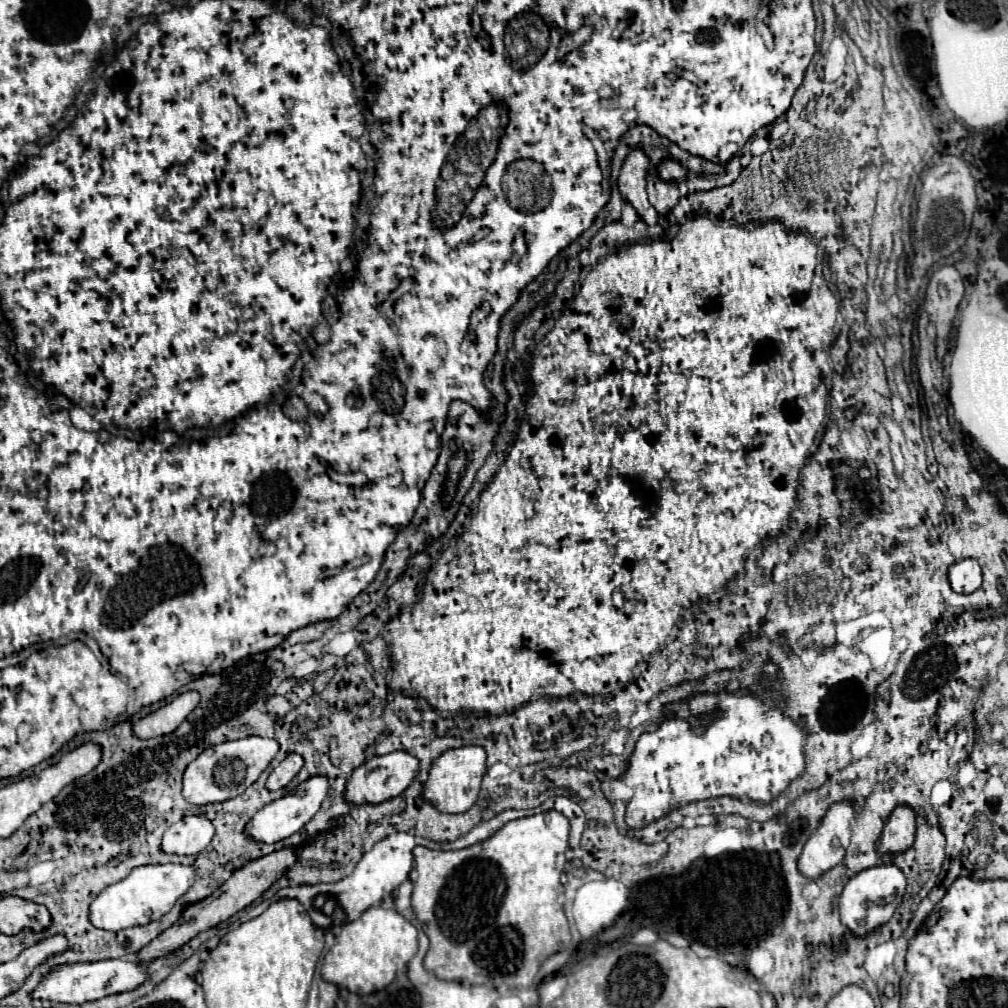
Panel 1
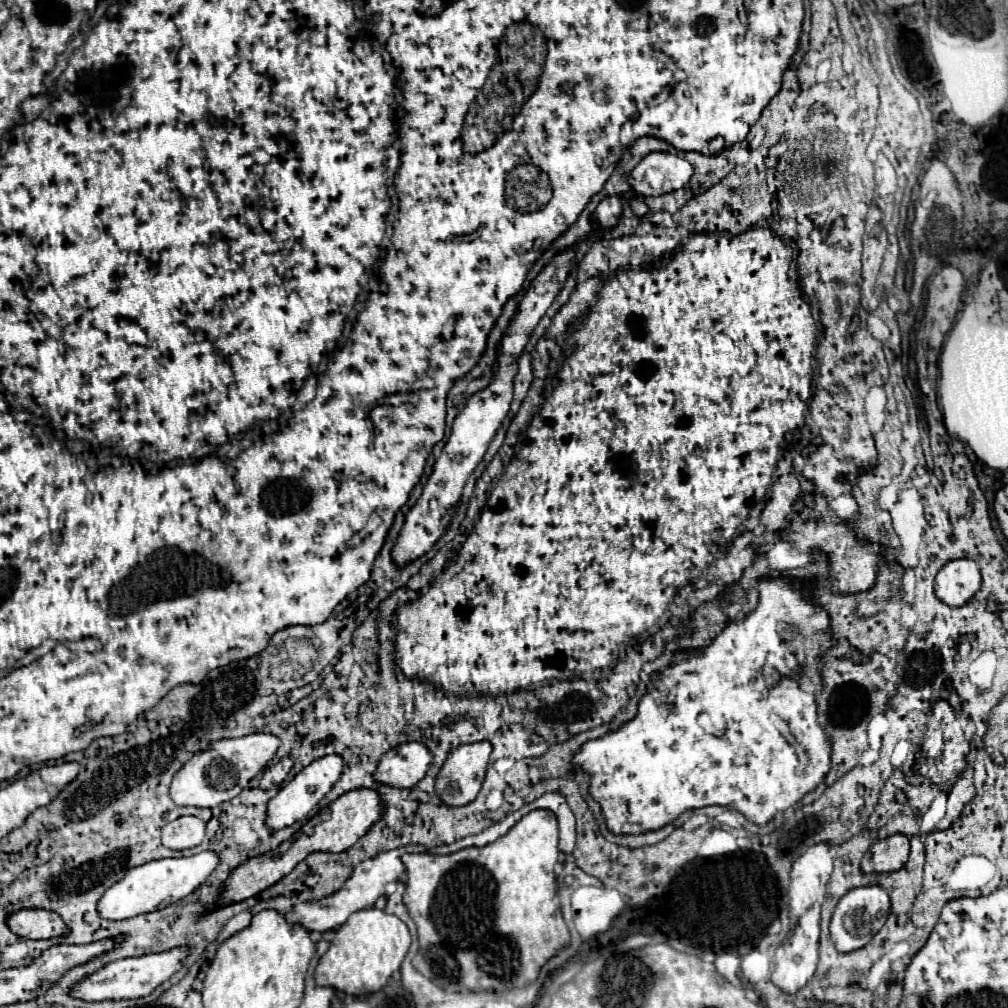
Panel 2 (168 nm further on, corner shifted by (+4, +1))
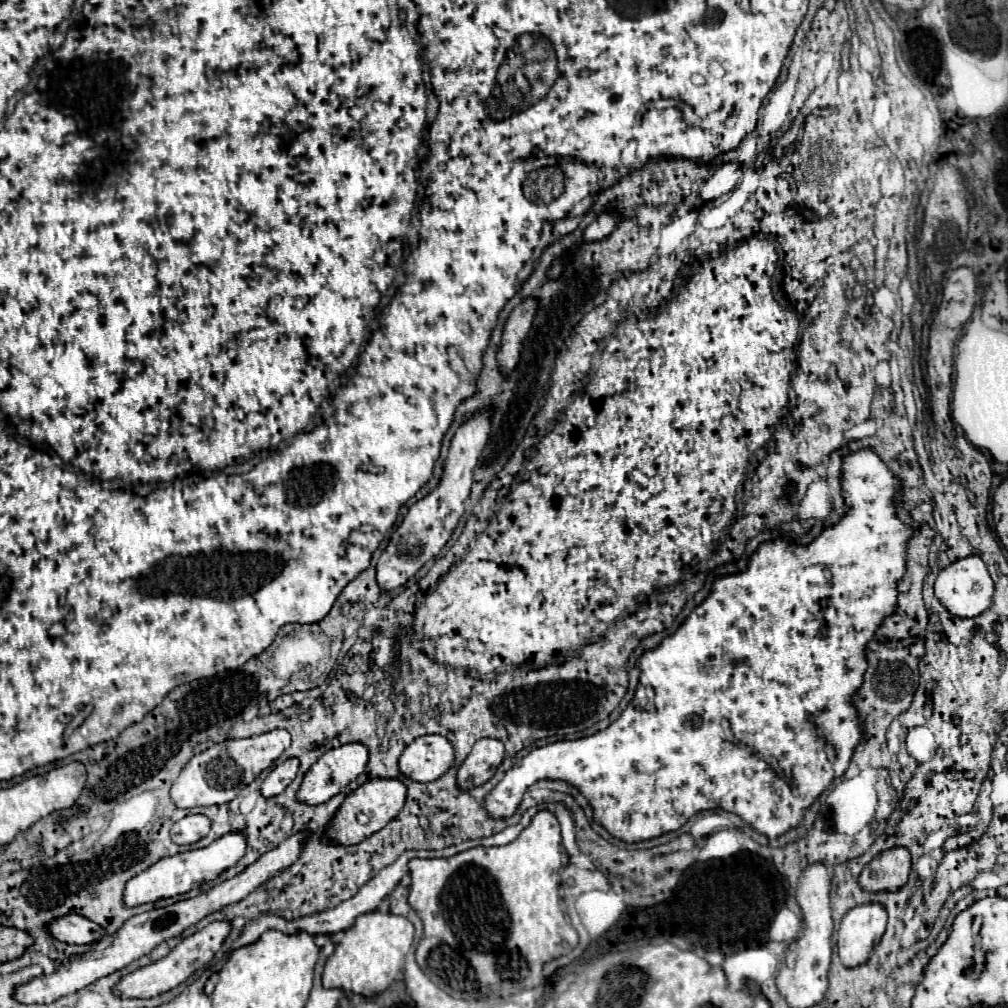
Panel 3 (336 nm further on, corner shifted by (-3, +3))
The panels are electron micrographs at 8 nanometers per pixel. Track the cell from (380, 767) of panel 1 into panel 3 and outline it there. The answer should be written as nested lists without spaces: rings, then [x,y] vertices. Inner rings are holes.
[[[420,736],[400,756],[400,772],[414,782],[440,778],[454,762],[454,748],[444,736]]]

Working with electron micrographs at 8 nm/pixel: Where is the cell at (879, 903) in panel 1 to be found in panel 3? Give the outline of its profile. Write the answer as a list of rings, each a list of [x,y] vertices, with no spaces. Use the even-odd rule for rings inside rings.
[[[878,902],[850,908],[838,930],[838,952],[844,966],[858,966],[868,960],[886,928],[886,908]]]

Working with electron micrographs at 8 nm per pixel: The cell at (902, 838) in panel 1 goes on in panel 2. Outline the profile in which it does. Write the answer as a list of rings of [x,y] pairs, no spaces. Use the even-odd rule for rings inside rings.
[[[893,834],[885,840],[879,840],[867,850],[861,860],[861,872],[865,874],[883,874],[899,870],[909,858],[909,838],[903,834]]]

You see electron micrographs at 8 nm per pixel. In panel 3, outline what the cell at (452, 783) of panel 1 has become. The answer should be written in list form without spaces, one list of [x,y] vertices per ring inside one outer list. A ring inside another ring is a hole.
[[[482,738],[474,744],[468,758],[458,768],[458,788],[468,792],[470,788],[478,788],[486,784],[498,770],[504,758],[504,744],[494,738]]]

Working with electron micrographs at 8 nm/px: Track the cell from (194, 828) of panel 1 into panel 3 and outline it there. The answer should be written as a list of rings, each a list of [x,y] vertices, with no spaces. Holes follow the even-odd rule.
[[[188,814],[172,826],[172,842],[194,844],[210,832],[210,820],[202,814]]]

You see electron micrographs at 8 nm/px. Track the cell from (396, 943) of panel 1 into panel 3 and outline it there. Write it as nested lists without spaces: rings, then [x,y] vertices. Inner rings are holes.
[[[389,911],[360,914],[352,928],[344,932],[340,944],[336,944],[334,954],[326,960],[322,982],[326,988],[340,988],[346,992],[376,996],[384,992],[404,968],[406,952],[414,940],[414,926],[404,916],[396,916]]]

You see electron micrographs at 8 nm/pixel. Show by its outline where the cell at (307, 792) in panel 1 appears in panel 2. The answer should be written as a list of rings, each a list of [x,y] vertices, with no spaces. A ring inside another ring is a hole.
[[[329,754],[329,756],[313,760],[287,786],[279,788],[279,794],[275,798],[271,798],[267,806],[267,826],[277,830],[277,828],[291,826],[297,820],[303,820],[315,808],[315,804],[319,804],[319,800],[333,788],[341,772],[343,772],[343,758],[339,754]]]

